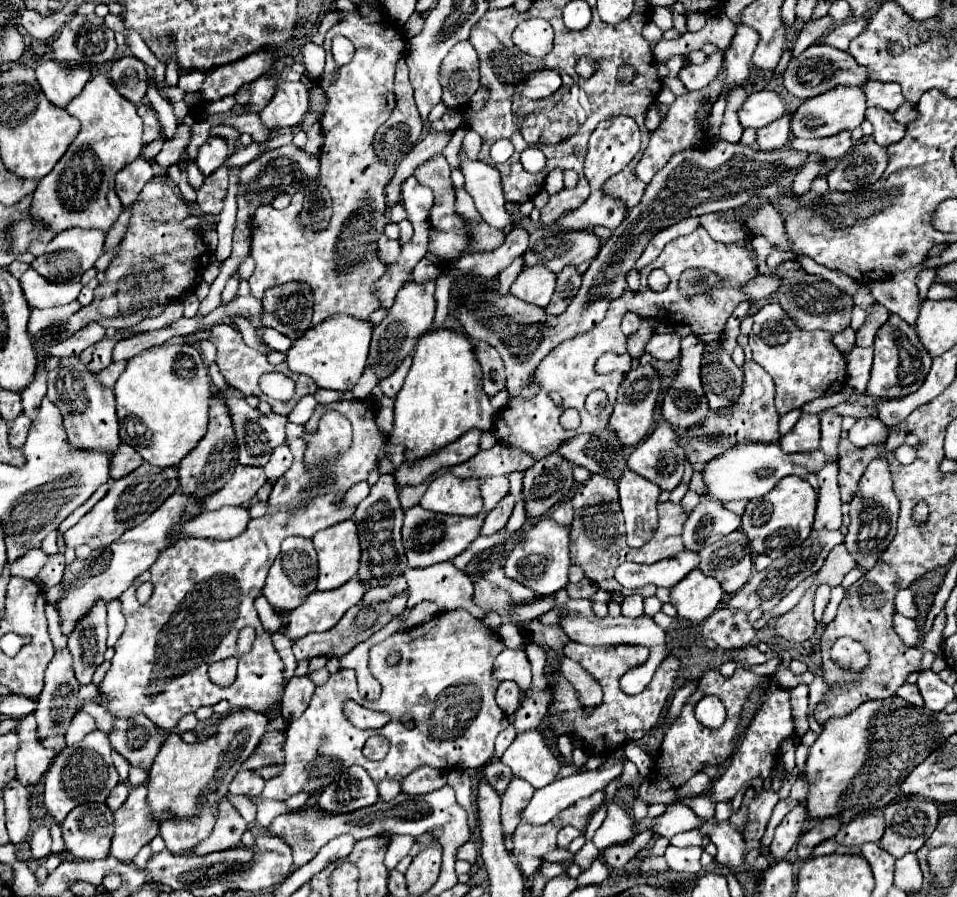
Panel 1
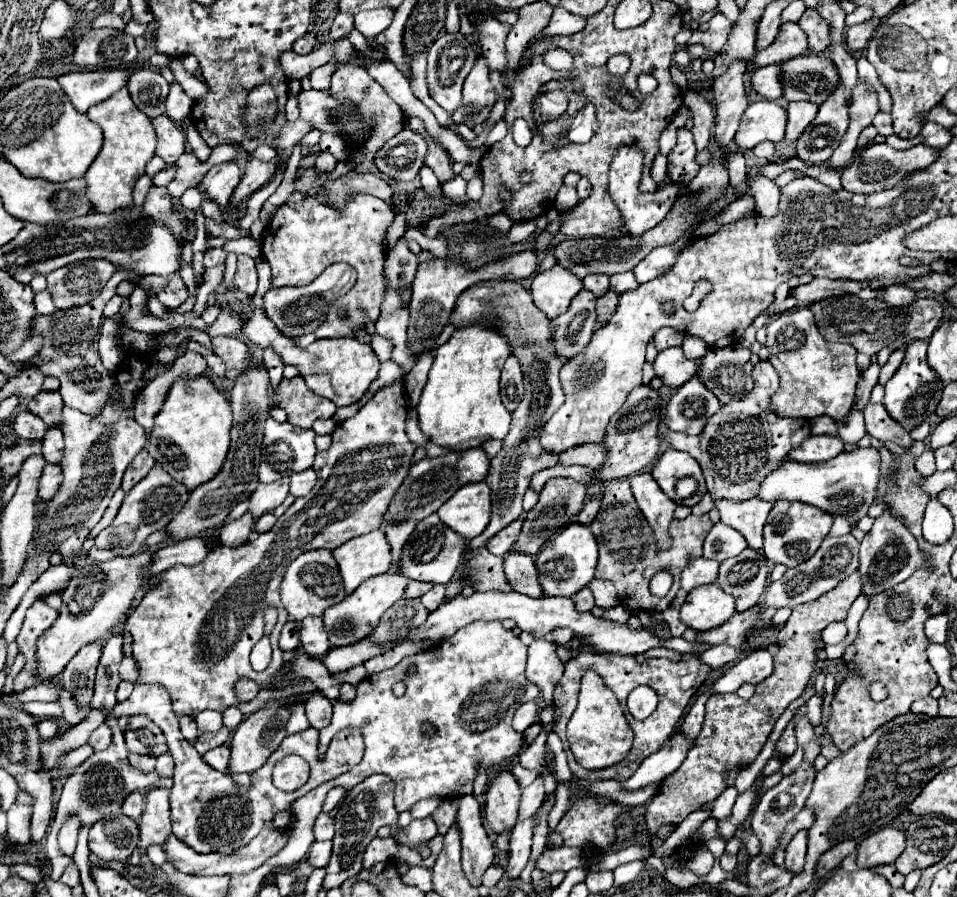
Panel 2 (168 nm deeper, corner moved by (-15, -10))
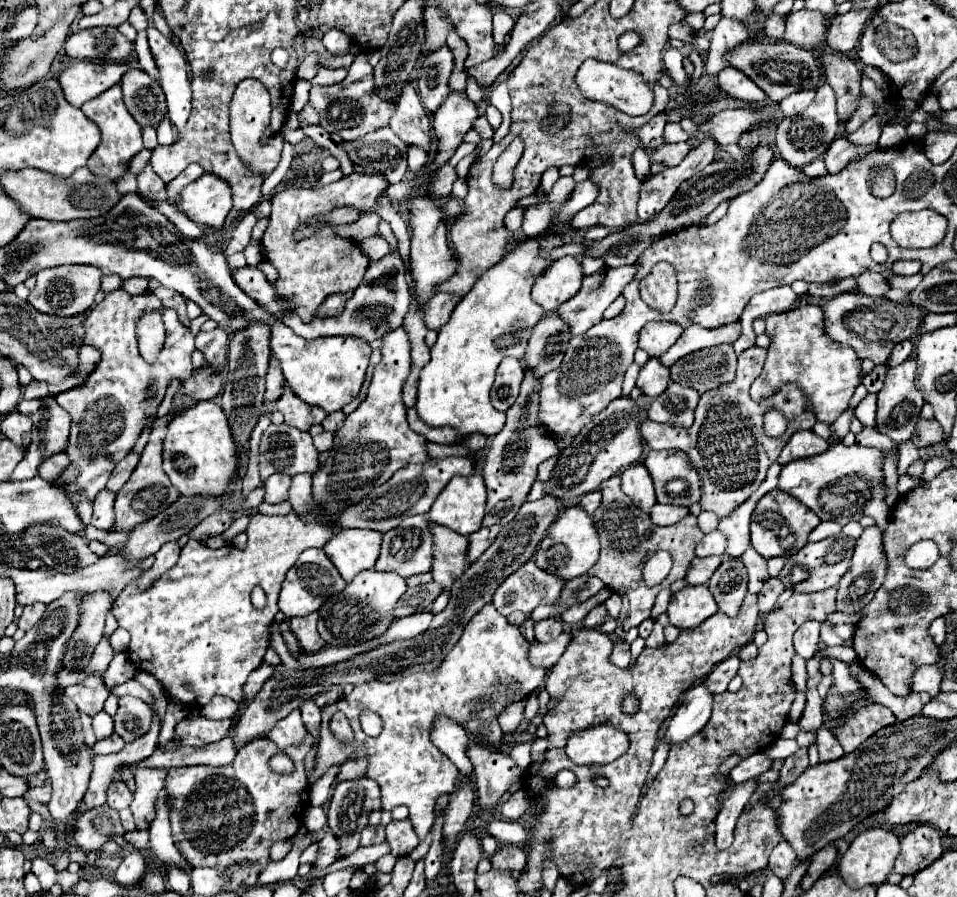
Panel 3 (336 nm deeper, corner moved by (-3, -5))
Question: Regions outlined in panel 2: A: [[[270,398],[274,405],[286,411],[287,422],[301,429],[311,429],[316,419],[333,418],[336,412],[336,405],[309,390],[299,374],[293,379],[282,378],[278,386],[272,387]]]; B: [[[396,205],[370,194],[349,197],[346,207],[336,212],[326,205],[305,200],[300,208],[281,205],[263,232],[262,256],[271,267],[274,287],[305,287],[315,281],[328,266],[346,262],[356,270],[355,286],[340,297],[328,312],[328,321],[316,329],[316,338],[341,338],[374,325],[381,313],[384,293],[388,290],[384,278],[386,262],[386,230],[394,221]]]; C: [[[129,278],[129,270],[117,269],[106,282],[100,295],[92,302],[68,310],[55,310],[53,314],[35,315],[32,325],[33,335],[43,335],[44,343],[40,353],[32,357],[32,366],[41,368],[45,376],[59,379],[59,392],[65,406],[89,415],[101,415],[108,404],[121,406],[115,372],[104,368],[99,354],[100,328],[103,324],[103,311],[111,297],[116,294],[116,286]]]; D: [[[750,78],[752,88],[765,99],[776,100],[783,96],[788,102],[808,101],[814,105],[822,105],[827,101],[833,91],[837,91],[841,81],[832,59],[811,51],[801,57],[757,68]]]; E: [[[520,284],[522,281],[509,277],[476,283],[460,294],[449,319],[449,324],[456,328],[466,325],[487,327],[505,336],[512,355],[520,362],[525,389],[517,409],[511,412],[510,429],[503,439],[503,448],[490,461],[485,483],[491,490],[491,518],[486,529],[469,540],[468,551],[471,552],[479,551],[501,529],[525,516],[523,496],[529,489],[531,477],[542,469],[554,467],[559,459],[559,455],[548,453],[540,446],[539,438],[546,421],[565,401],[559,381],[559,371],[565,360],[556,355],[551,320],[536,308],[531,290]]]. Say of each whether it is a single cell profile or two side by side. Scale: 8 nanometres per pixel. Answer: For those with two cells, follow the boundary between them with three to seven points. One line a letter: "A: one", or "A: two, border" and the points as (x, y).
A: one
B: one
C: one
D: two, border (783, 62), (780, 75), (783, 95)
E: one

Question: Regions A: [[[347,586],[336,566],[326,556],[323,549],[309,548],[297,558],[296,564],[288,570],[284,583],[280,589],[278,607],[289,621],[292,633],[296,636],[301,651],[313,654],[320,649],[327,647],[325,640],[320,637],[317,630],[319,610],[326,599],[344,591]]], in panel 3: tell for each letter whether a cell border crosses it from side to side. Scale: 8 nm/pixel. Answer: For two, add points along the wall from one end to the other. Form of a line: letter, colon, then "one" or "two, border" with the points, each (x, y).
A: two, border (316, 612), (311, 611), (305, 615), (293, 616), (288, 620)

